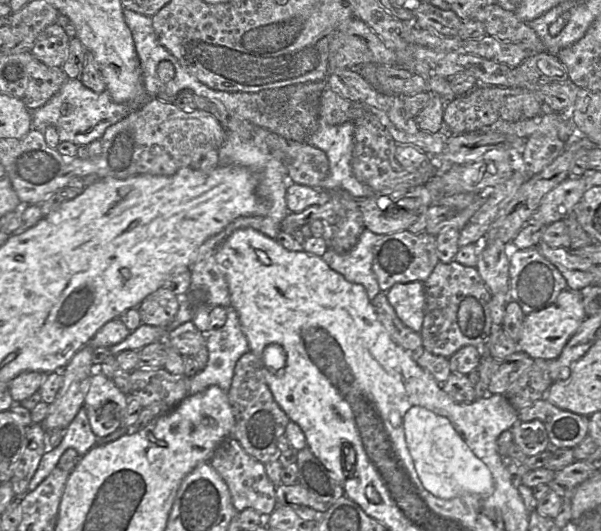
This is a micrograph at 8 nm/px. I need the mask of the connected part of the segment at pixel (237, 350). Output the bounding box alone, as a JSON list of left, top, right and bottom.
[189,308,249,395]

